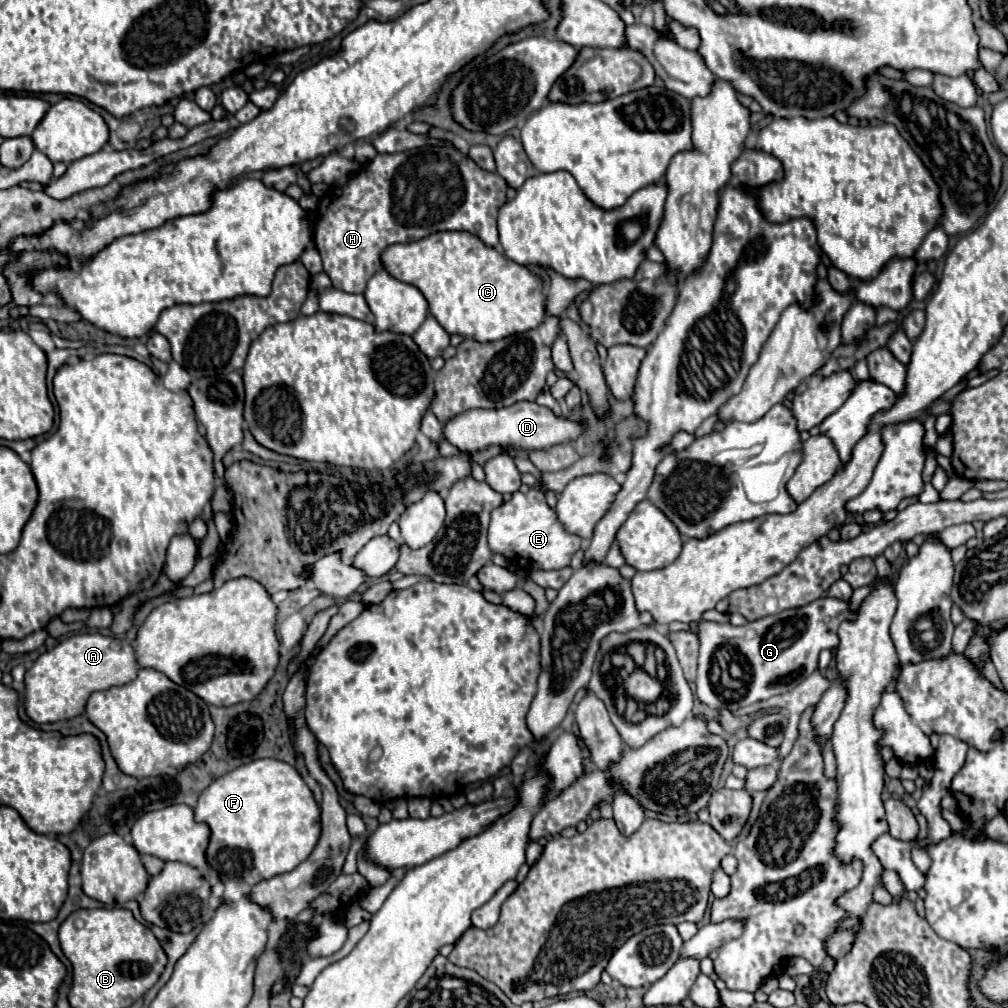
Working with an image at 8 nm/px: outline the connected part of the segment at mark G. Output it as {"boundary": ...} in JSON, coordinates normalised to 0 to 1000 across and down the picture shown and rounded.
{"boundary":[[[819,591],[806,599],[778,605],[770,611],[758,611],[738,621],[694,615],[690,623],[694,635],[690,673],[692,692],[708,704],[722,702],[728,706],[734,700],[788,685],[812,663],[812,649],[831,641],[829,627],[833,617],[847,613],[847,607],[841,605],[841,597]]]}

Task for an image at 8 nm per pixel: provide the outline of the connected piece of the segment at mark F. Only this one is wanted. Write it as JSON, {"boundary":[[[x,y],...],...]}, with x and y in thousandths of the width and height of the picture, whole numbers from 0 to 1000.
{"boundary":[[[272,752],[250,754],[250,756],[242,758],[242,760],[236,760],[236,762],[232,762],[230,766],[226,766],[226,768],[214,772],[214,774],[198,788],[196,800],[192,802],[192,812],[194,812],[194,815],[204,815],[204,817],[208,819],[208,823],[210,823],[210,831],[208,831],[206,845],[204,845],[206,859],[208,859],[212,865],[216,865],[218,873],[224,875],[224,873],[230,871],[230,873],[234,873],[236,877],[246,877],[246,879],[252,879],[252,877],[256,877],[258,873],[266,873],[266,871],[270,871],[270,869],[274,869],[274,867],[282,867],[282,865],[288,865],[290,861],[294,861],[298,855],[302,855],[302,853],[308,849],[310,841],[313,839],[313,835],[315,835],[315,831],[317,831],[317,800],[313,798],[313,794],[312,794],[312,790],[310,790],[310,784],[304,780],[302,772],[296,768],[296,764],[294,764],[292,760],[288,760],[288,758],[280,756],[280,754],[272,754]]]}

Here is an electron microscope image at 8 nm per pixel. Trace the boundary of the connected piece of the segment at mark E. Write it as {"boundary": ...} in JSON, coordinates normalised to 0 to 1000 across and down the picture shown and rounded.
{"boundary":[[[526,484],[524,488],[510,488],[504,498],[488,506],[484,542],[488,550],[498,550],[520,565],[554,565],[563,562],[569,548],[575,546],[575,534],[562,528],[550,504],[542,500],[540,490]]]}

